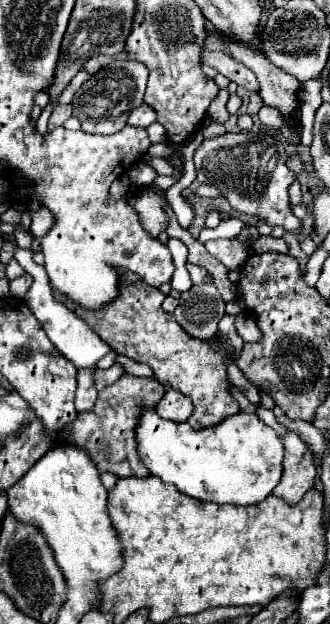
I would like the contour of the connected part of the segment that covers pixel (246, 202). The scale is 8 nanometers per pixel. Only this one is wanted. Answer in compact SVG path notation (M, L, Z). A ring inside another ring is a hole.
M228 132L204 140L194 152L194 164L198 182L220 188L234 210L258 216L270 226L284 226L288 232L300 228L300 220L292 214L288 200L288 186L296 180L296 174L286 166L286 150L280 140L252 132Z

